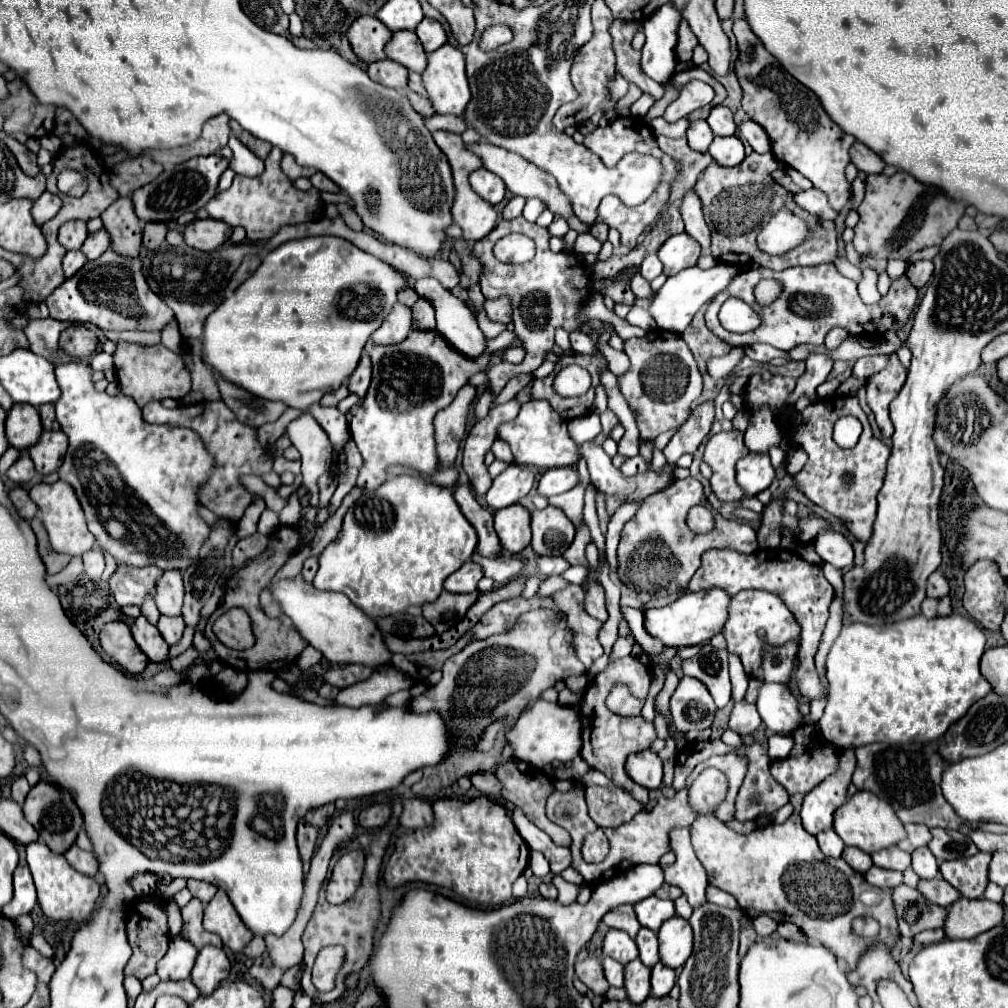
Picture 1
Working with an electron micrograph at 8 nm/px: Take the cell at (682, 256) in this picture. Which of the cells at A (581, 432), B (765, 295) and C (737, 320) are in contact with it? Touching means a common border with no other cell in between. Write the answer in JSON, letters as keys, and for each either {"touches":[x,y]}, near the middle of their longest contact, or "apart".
{"A":"apart","B":"apart","C":"apart"}

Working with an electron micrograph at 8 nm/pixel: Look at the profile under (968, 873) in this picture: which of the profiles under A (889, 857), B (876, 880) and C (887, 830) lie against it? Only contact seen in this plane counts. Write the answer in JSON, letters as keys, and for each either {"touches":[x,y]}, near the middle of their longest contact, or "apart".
{"A":"apart","B":"apart","C":"apart"}

